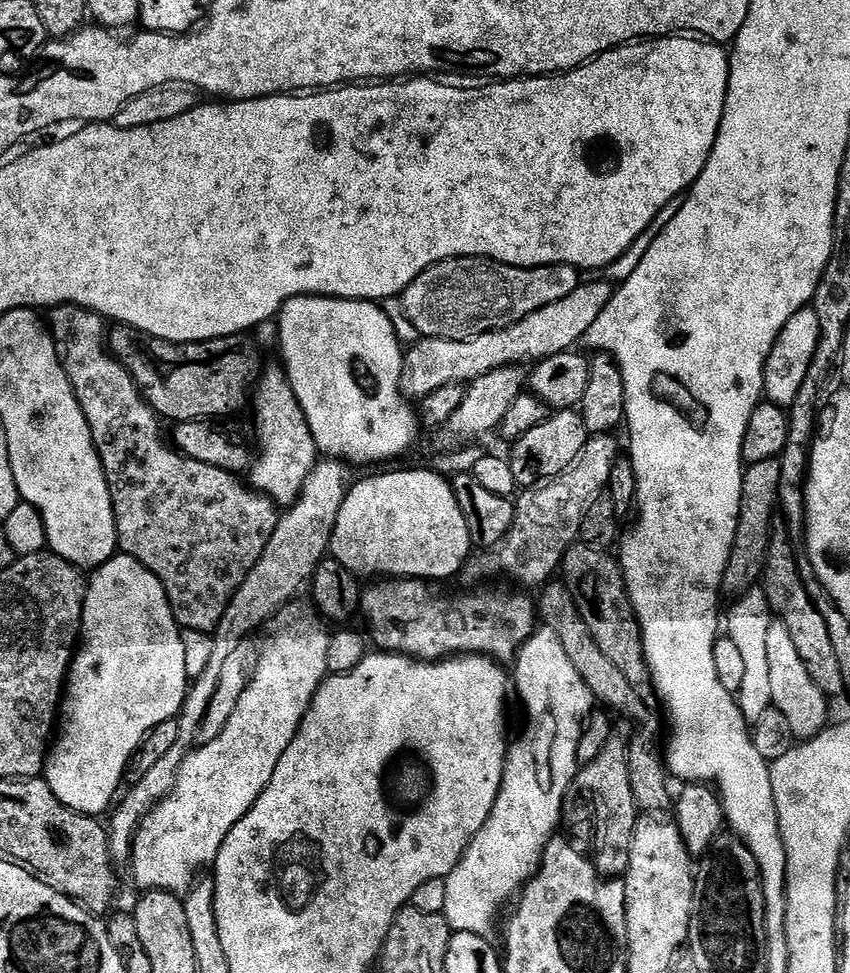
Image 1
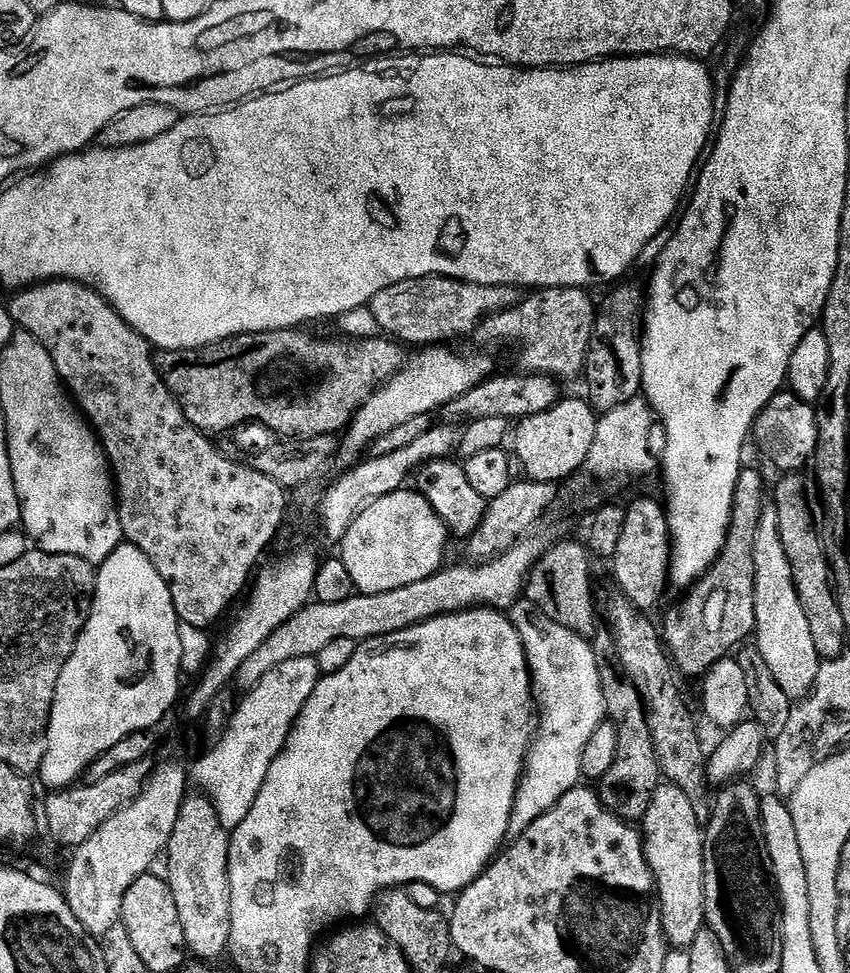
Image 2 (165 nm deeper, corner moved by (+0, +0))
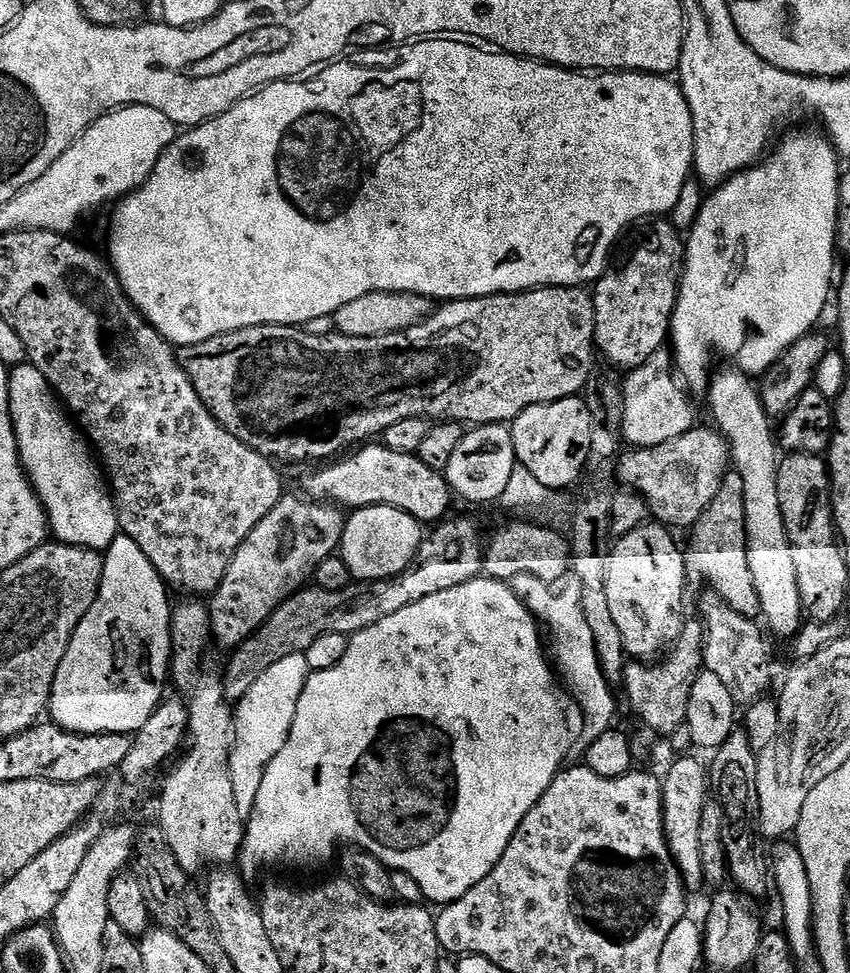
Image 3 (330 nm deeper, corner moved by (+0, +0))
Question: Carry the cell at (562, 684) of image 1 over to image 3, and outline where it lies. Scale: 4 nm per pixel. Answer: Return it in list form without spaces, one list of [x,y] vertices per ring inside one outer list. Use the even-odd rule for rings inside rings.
[[[518,574],[510,581],[510,587],[518,602],[525,604],[547,631],[548,628],[552,631],[550,648],[554,653],[559,675],[584,715],[584,729],[574,747],[577,753],[580,751],[580,754],[584,754],[594,738],[606,734],[613,727],[616,700],[612,697],[613,685],[602,674],[594,633],[590,630],[590,622],[586,620],[586,610],[582,610],[580,593],[575,587],[564,588],[559,592],[556,584],[547,584],[542,578],[534,578],[534,574]]]

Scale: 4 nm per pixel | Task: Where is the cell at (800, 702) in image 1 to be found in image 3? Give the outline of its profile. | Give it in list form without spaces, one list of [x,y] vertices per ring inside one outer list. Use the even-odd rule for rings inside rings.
[[[728,366],[725,372],[718,372],[711,377],[706,397],[712,407],[711,423],[728,442],[731,467],[746,482],[746,534],[754,590],[758,590],[763,619],[768,619],[767,631],[773,637],[791,638],[800,631],[805,614],[798,594],[798,574],[794,574],[794,554],[788,545],[782,506],[778,502],[778,436],[760,400],[757,385],[735,367]]]

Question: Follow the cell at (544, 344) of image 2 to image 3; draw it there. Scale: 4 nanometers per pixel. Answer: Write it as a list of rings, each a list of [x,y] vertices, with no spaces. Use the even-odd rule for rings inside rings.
[[[577,286],[575,288],[532,288],[529,292],[503,292],[497,296],[476,296],[472,300],[453,300],[441,303],[432,315],[426,317],[418,326],[410,326],[404,332],[386,334],[382,338],[350,338],[339,334],[318,338],[314,334],[306,334],[303,327],[300,326],[259,324],[215,336],[206,342],[185,344],[179,349],[178,355],[182,370],[186,370],[194,390],[198,390],[198,398],[202,398],[202,402],[206,406],[206,410],[210,410],[212,417],[227,432],[234,434],[234,438],[238,438],[246,446],[250,446],[255,452],[268,457],[273,462],[281,462],[280,460],[289,460],[292,464],[300,464],[303,460],[324,462],[353,446],[363,445],[365,442],[379,437],[390,426],[394,426],[394,422],[402,422],[406,418],[424,418],[429,422],[463,422],[468,426],[507,425],[516,420],[518,414],[522,414],[522,410],[526,410],[530,406],[580,396],[587,389],[588,380],[594,374],[592,352],[594,356],[596,315],[592,298],[591,291]]]

